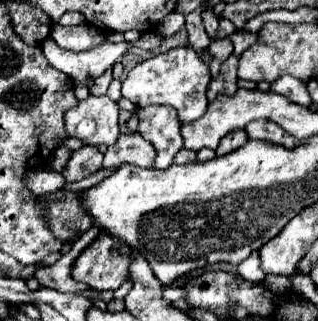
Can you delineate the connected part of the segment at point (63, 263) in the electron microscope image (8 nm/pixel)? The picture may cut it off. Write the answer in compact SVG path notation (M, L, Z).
M93 224L91 229L84 233L77 241L75 241L67 253L63 253L59 257L59 261L55 261L53 265L49 267L43 267L43 269L37 269L33 273L33 277L43 285L43 287L51 287L59 293L83 293L85 291L85 285L73 281L69 277L71 273L71 265L73 261L80 255L81 251L90 245L101 233L102 229Z

